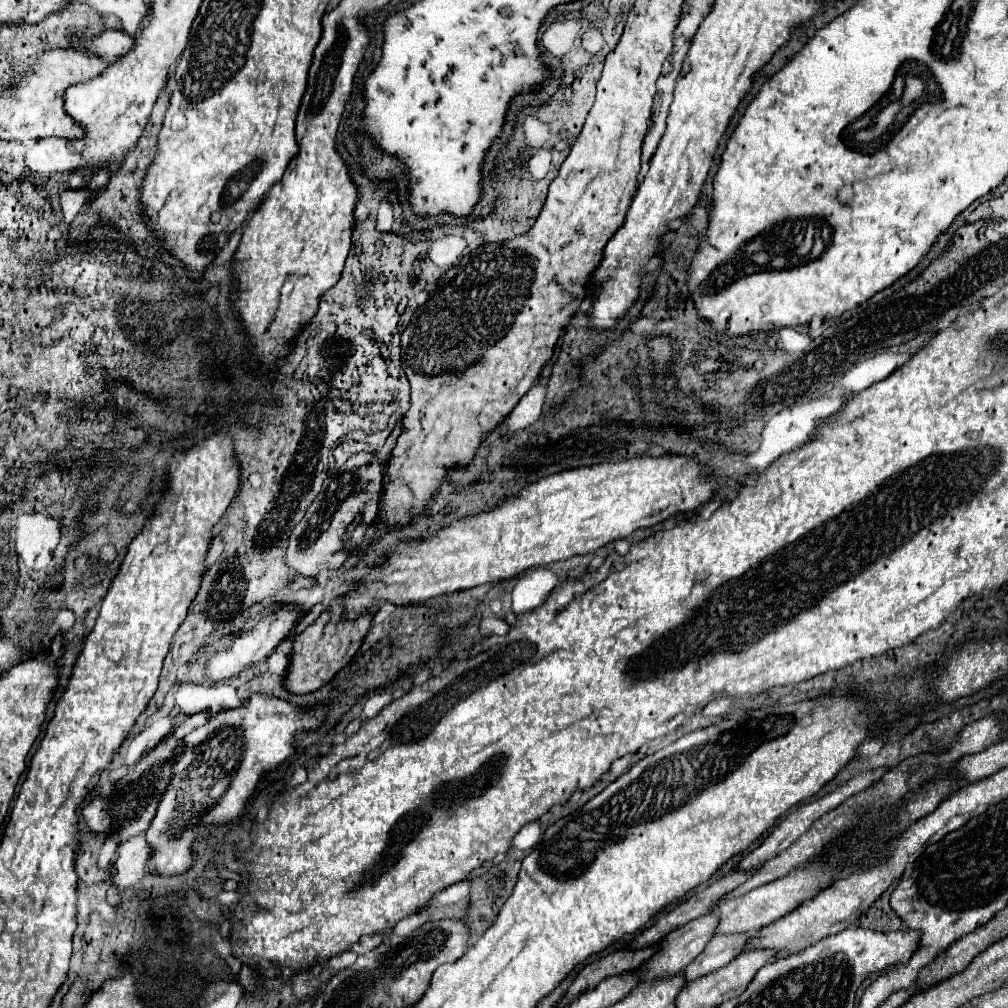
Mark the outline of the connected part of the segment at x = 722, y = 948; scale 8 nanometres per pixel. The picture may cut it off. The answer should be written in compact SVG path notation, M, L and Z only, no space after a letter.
M751 934L715 936L705 946L705 950L693 962L689 962L687 968L681 972L685 978L685 984L689 984L689 982L693 982L693 980L697 980L709 972L715 972L717 968L727 966L737 956L737 952L741 952L741 948L749 936Z

